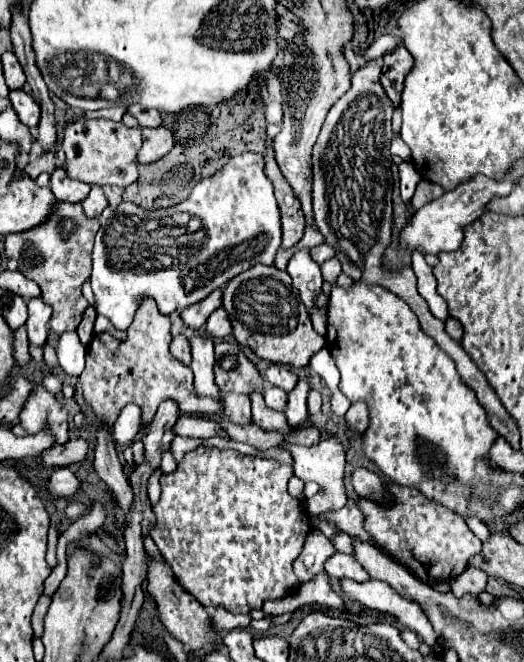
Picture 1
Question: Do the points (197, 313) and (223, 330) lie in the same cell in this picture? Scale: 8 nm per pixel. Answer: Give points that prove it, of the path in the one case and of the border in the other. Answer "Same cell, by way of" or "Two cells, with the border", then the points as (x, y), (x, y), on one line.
Two cells, with the border (205, 326), (210, 314), (222, 305)

